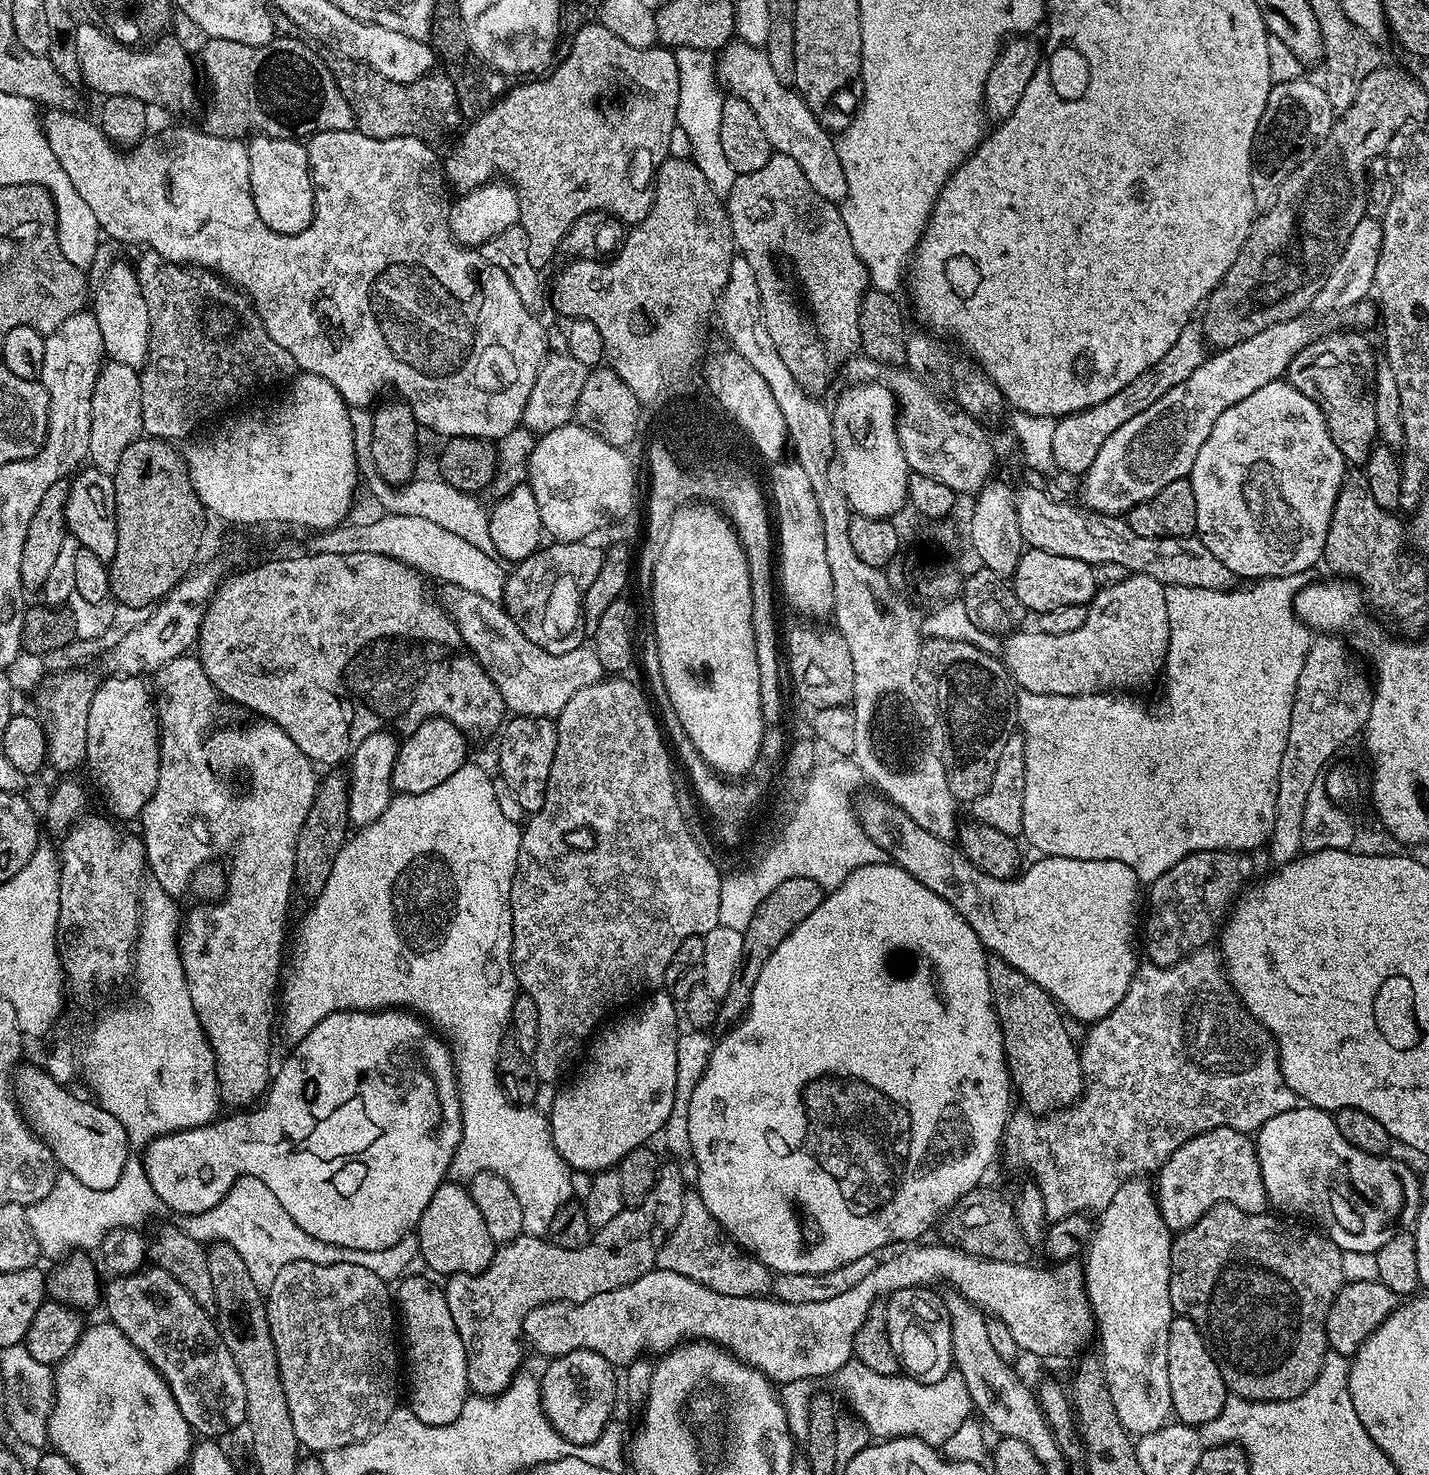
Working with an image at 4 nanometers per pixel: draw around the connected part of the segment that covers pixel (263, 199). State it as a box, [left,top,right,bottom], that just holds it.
[247,135,314,236]

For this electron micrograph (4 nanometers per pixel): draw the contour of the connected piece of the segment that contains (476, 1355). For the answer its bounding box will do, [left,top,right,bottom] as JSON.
[443,1163,685,1396]

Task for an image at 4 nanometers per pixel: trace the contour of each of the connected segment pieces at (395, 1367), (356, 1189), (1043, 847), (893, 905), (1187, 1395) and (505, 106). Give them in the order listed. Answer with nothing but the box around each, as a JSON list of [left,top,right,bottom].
[[266,1262,402,1454],[142,1008,462,1254],[1015,569,1317,882],[688,862,1014,1274],[1166,1315,1230,1426],[443,22,678,270]]

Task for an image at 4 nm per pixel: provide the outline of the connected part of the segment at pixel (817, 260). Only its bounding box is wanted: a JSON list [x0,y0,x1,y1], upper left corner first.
[726,154,870,397]

